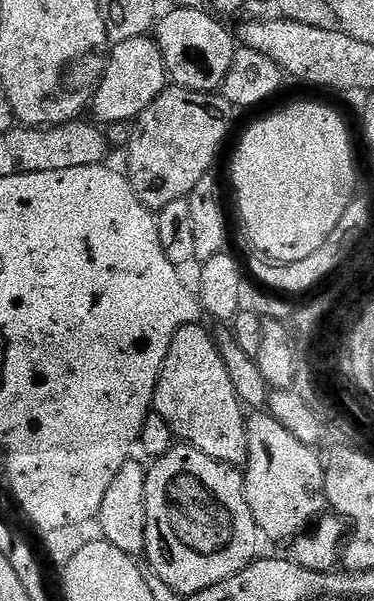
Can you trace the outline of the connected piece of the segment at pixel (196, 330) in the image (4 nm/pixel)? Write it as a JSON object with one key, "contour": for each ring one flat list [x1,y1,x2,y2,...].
{"contour":[[202,324,181,326,172,338,172,348,168,348,168,356,164,360,164,368,158,377,158,387,154,393,153,409,172,428,176,436,187,446,195,446,204,456,212,456,212,460,226,462,230,466,241,467,248,456,248,432,246,431,247,415,238,400,236,388,232,388,232,376,228,376,228,368,220,356,214,343,214,335]]}

